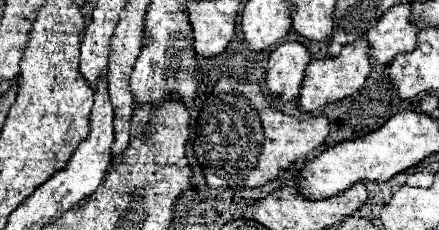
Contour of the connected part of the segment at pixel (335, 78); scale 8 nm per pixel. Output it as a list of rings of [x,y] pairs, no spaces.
[[[365,38],[355,40],[353,44],[343,46],[339,56],[323,58],[323,60],[313,60],[307,66],[305,80],[303,80],[299,98],[297,98],[299,110],[301,112],[315,112],[323,104],[327,104],[327,102],[335,102],[335,100],[341,100],[345,96],[351,96],[353,92],[357,92],[365,84],[365,78],[369,76],[371,68],[373,66],[369,62],[369,44],[367,44]]]

